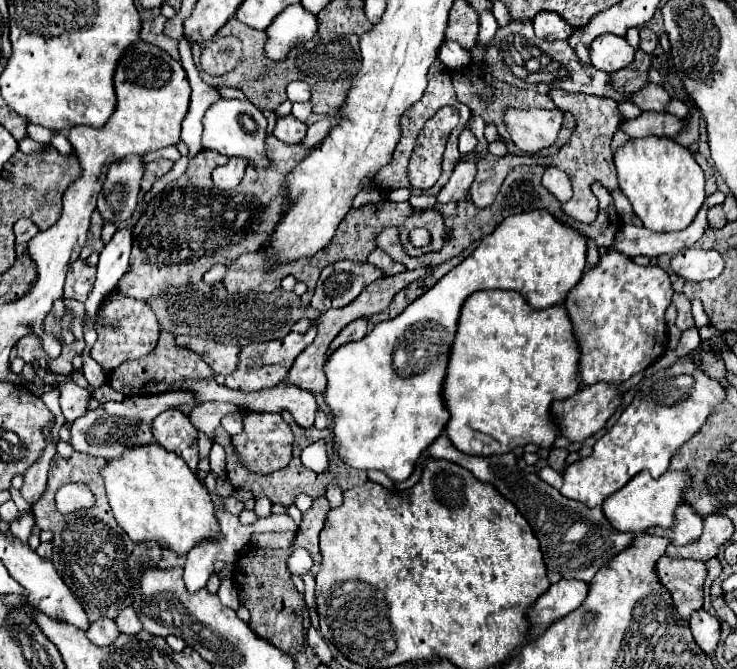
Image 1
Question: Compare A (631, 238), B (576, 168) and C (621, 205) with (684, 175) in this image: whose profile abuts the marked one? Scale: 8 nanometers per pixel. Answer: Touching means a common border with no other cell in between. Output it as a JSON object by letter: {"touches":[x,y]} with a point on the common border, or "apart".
{"A":{"touches":[680,229]},"B":{"touches":[615,172]},"C":{"touches":[628,200]}}

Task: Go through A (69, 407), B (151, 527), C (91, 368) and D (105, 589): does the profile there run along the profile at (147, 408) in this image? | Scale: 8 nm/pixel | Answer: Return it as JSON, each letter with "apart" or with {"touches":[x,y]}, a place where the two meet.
{"A":{"touches":[78,417]},"B":{"touches":[130,447]},"C":"apart","D":{"touches":[90,454]}}

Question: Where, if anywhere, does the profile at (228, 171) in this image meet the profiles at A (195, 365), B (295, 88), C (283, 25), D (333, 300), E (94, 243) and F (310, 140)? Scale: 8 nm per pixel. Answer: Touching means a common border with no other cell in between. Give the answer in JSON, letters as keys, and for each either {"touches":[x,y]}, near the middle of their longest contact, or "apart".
{"A":"apart","B":"apart","C":"apart","D":"apart","E":"apart","F":"apart"}

